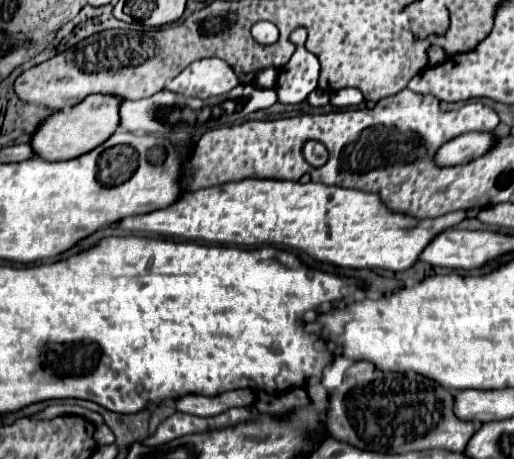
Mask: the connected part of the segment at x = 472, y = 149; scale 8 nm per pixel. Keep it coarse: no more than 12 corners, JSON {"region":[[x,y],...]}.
{"region":[[463,133],[439,149],[443,167],[469,163],[485,155],[495,133]]}

